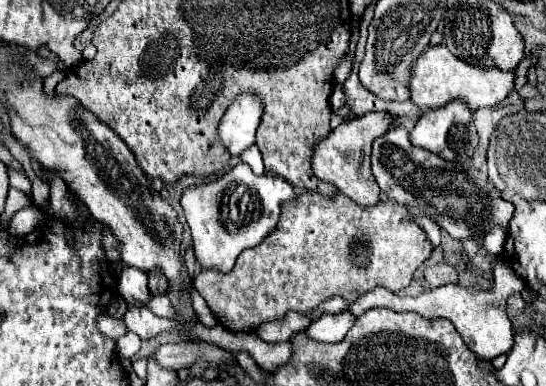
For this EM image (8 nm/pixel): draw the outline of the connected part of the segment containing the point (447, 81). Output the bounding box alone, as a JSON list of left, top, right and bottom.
[410,45,514,111]

